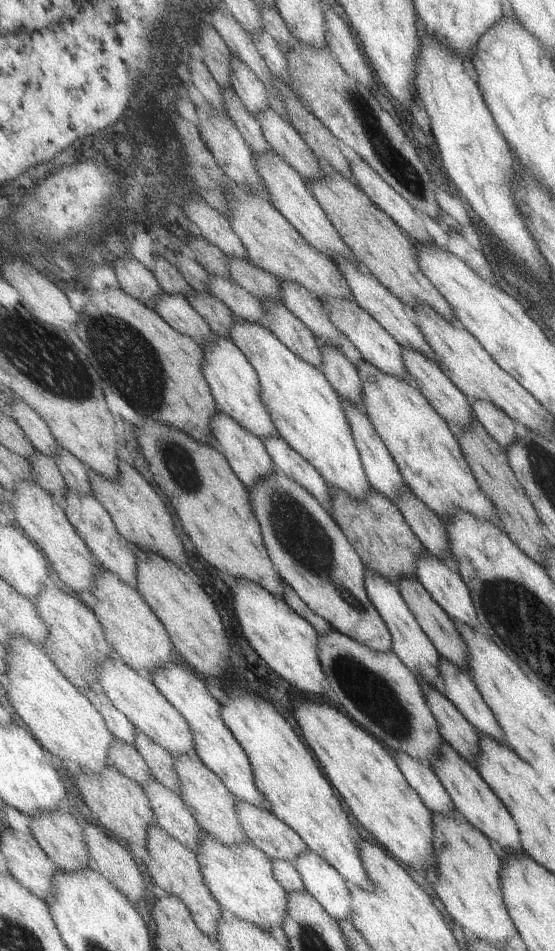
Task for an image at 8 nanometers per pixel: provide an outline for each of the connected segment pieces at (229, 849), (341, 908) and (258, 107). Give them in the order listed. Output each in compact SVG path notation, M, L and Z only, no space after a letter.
M202 831L195 855L204 882L223 913L240 917L268 932L284 923L288 892L274 878L271 858L253 843L240 841L225 846Z
M310 849L302 852L293 865L300 873L306 892L333 919L340 922L350 918L351 894L345 878L335 868Z
M232 56L232 68L230 68L230 85L231 88L238 96L238 100L244 104L246 110L254 115L254 118L269 107L267 102L266 88L260 82L260 78L236 56Z

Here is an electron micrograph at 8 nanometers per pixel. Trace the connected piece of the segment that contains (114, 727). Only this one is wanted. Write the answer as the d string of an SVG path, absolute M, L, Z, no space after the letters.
M96 683L91 688L88 688L84 694L88 697L94 708L103 716L106 727L113 736L133 746L135 726L127 716L124 716L112 704L112 701L106 696L103 688Z

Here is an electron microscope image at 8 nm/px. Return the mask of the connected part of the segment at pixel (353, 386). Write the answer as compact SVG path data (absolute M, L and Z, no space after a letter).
M321 344L320 352L322 364L319 370L334 388L334 392L364 410L361 402L363 383L354 364L334 346Z

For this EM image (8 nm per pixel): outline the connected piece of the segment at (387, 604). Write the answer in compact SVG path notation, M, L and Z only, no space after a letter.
M365 569L364 584L368 598L376 608L380 618L386 624L392 639L391 651L398 656L406 668L410 669L420 681L424 681L442 691L441 674L439 671L440 656L431 640L424 634L414 618L408 605L404 602L398 587L385 576L380 576L373 570Z

